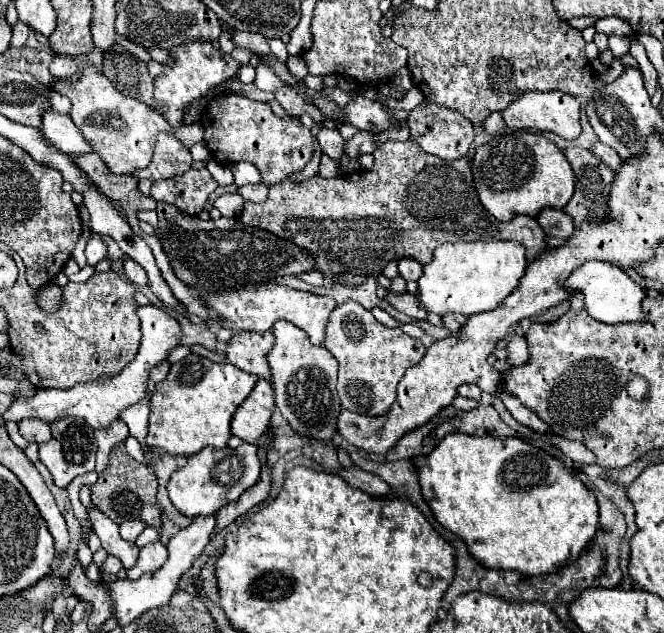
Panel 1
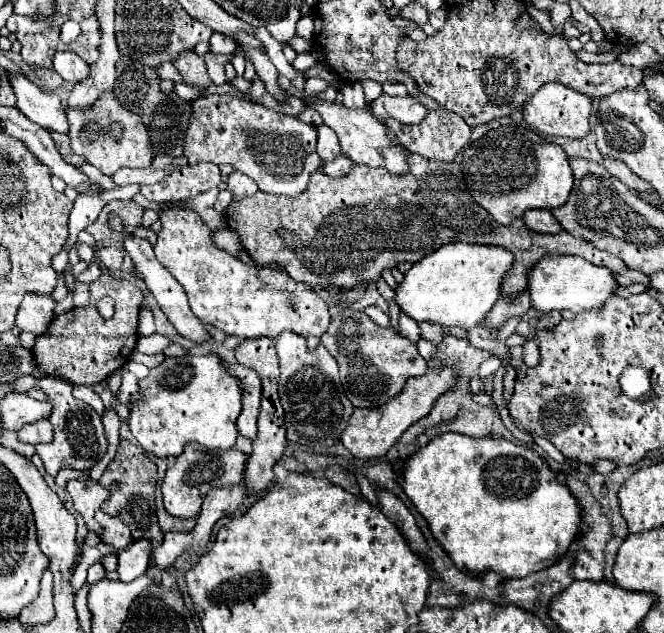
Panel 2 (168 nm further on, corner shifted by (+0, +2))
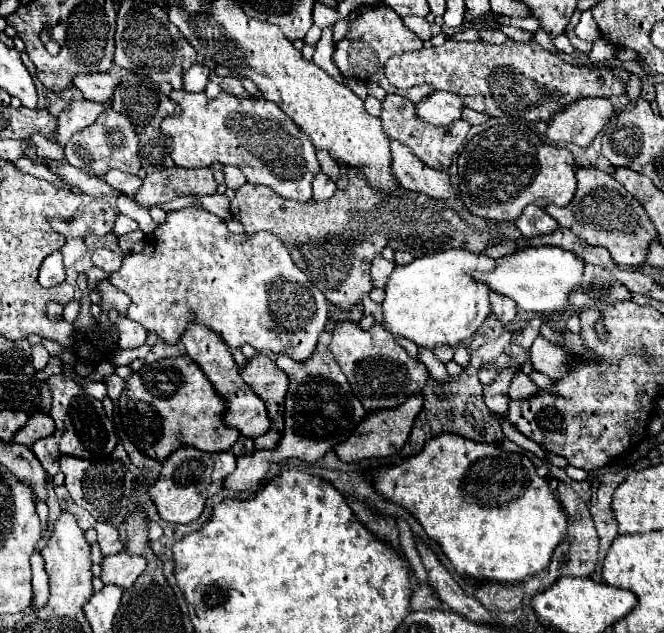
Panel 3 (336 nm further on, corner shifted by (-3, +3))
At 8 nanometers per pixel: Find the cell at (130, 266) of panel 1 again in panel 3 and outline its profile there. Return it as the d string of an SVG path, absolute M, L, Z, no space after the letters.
M100 248L96 252L92 252L92 262L102 268L106 274L112 274L120 268L122 264L122 256L118 256L116 252L112 252L110 248Z

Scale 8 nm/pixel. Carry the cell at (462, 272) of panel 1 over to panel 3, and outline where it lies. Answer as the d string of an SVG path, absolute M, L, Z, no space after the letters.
M450 248L416 258L406 266L396 266L386 284L386 300L382 302L384 324L394 336L404 336L430 350L438 344L456 346L470 340L490 314L490 288L474 280L470 270L494 270L494 266L494 258L464 248Z

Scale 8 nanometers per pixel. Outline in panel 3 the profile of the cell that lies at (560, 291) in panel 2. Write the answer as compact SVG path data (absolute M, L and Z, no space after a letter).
M558 246L526 248L498 258L494 272L474 272L474 278L488 284L490 290L512 298L526 312L560 312L568 308L568 296L582 286L584 262L572 252Z

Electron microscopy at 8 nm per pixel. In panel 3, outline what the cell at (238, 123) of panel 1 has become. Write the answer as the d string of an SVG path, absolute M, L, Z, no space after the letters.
M172 92L170 98L180 104L180 116L168 116L162 122L162 132L172 138L172 160L180 168L202 168L212 166L214 162L238 166L250 184L262 184L272 188L278 196L298 202L308 202L312 198L312 180L320 172L320 164L316 160L316 148L312 140L290 120L284 112L270 100L254 100L254 98L238 98L234 94L220 92L216 98L208 98L204 92Z

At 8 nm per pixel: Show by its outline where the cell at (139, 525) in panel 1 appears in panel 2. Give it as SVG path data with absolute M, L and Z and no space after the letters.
M97 511L95 519L103 527L103 533L101 533L101 541L103 543L107 543L107 545L111 545L111 547L115 547L119 551L125 549L131 543L131 531L119 519L107 517L103 511Z

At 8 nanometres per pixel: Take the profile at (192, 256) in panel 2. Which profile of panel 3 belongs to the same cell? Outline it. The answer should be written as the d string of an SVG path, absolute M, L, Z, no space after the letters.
M202 208L170 212L166 222L148 234L144 252L128 254L120 270L112 272L108 280L132 298L126 316L146 330L160 334L168 344L178 343L188 323L195 321L212 328L228 348L250 344L266 354L286 352L294 360L308 360L328 320L328 300L310 284L306 274L294 266L286 246L274 234L258 232L252 236L236 236L226 228L222 218Z

